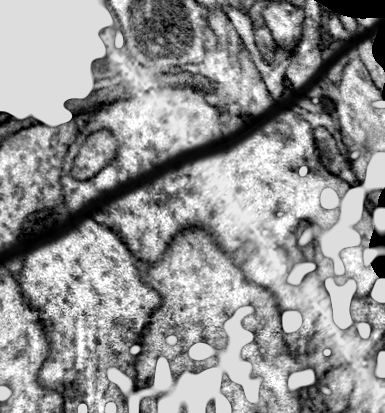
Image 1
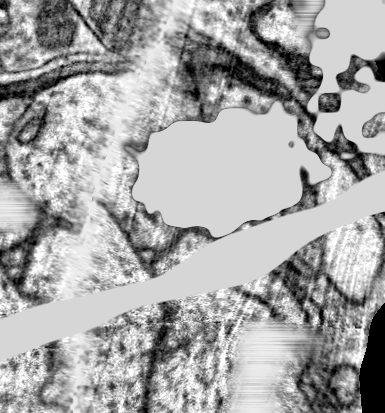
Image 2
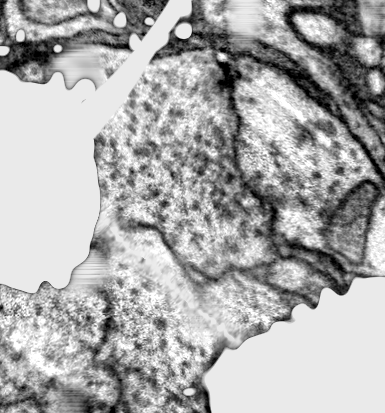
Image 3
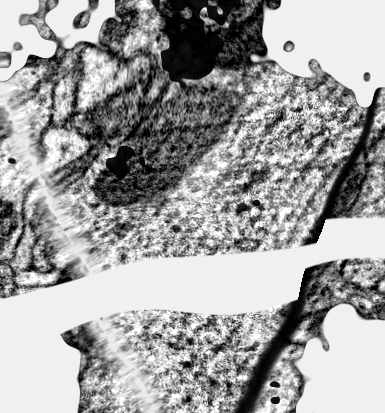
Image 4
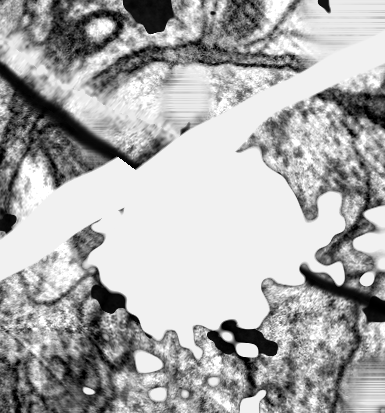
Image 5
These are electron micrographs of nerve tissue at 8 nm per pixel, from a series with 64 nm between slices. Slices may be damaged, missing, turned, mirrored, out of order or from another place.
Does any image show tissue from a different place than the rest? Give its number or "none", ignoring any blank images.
4

